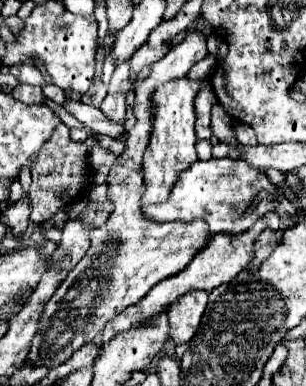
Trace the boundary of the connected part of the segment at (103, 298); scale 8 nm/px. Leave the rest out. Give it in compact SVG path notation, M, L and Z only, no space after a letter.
M189 27L185 41L175 45L159 63L155 63L155 67L149 69L147 77L135 87L133 111L137 123L127 133L125 153L117 157L117 163L111 167L107 177L108 198L115 203L115 211L105 225L89 233L91 247L85 259L79 261L79 265L69 273L53 299L47 303L45 313L39 321L39 331L29 351L29 361L33 365L53 367L65 363L75 349L79 349L83 343L87 343L87 339L93 339L99 331L103 331L107 321L119 315L119 311L125 311L125 307L143 299L143 295L147 295L147 291L155 283L183 271L213 237L209 225L201 219L190 223L175 221L173 227L159 227L157 223L145 219L139 211L141 198L147 188L139 171L153 125L151 95L159 85L185 77L187 71L203 57L207 57L207 39Z

